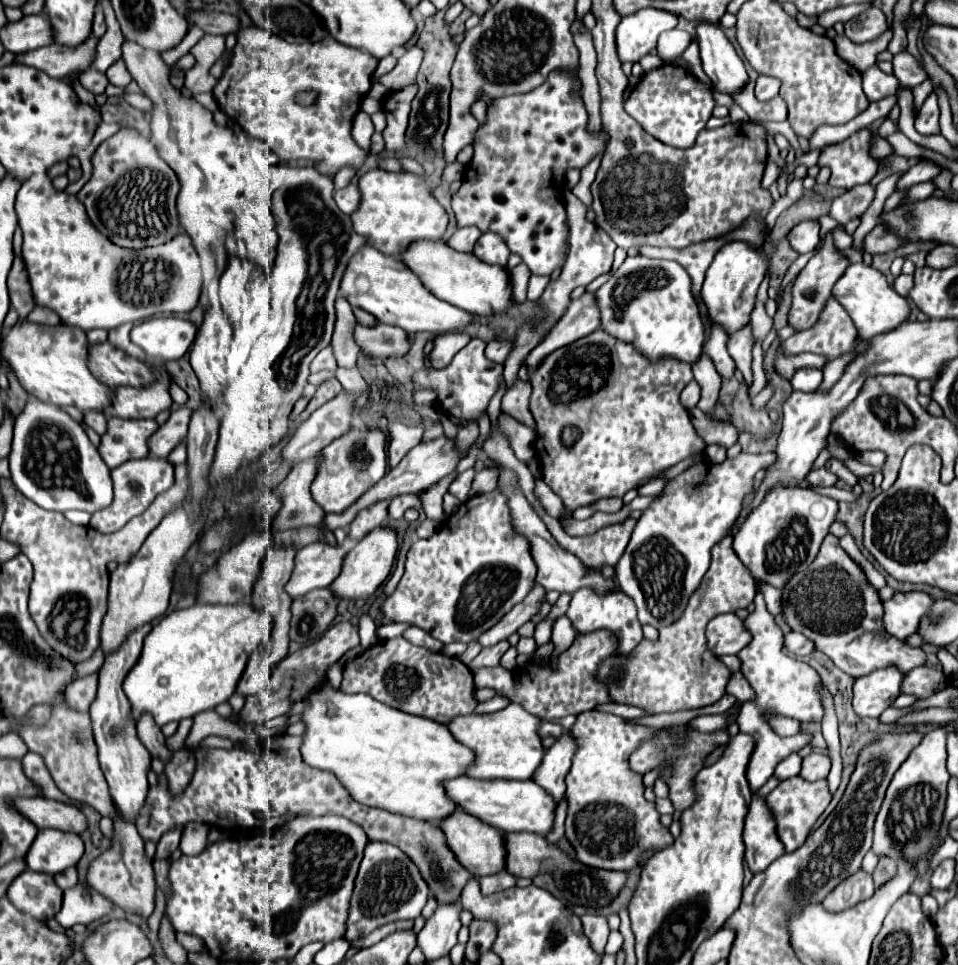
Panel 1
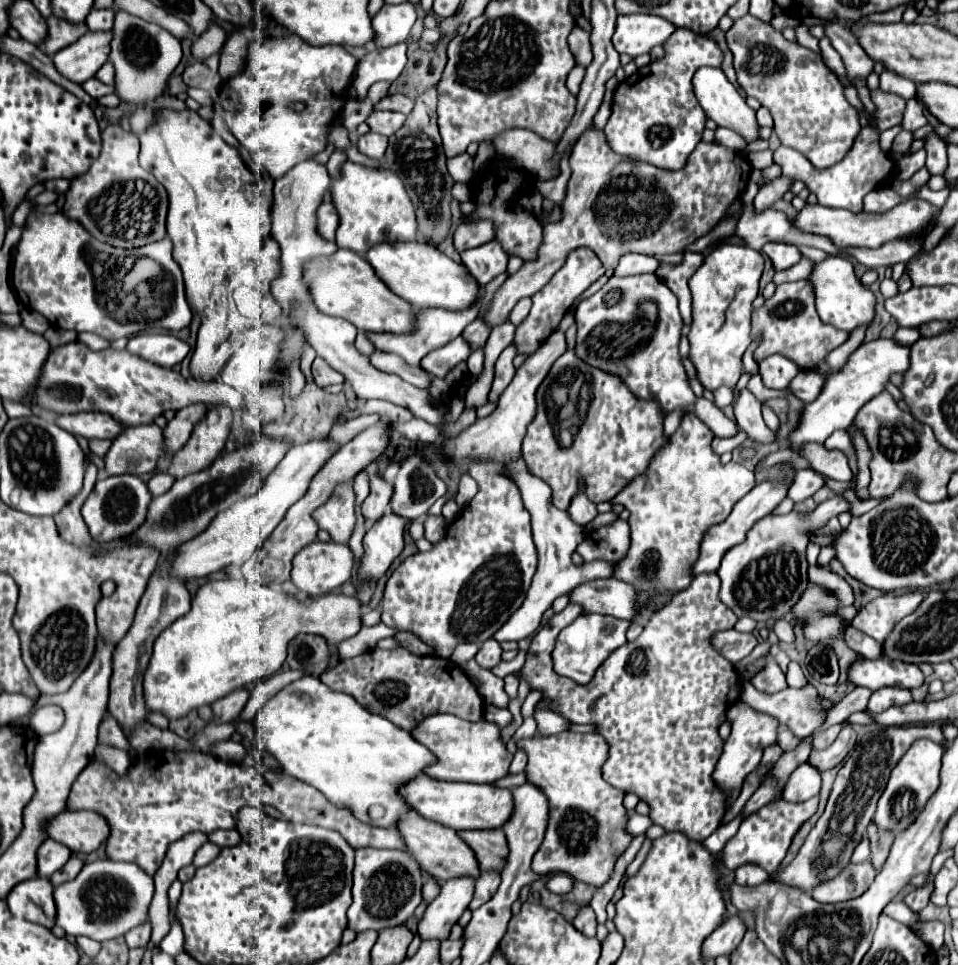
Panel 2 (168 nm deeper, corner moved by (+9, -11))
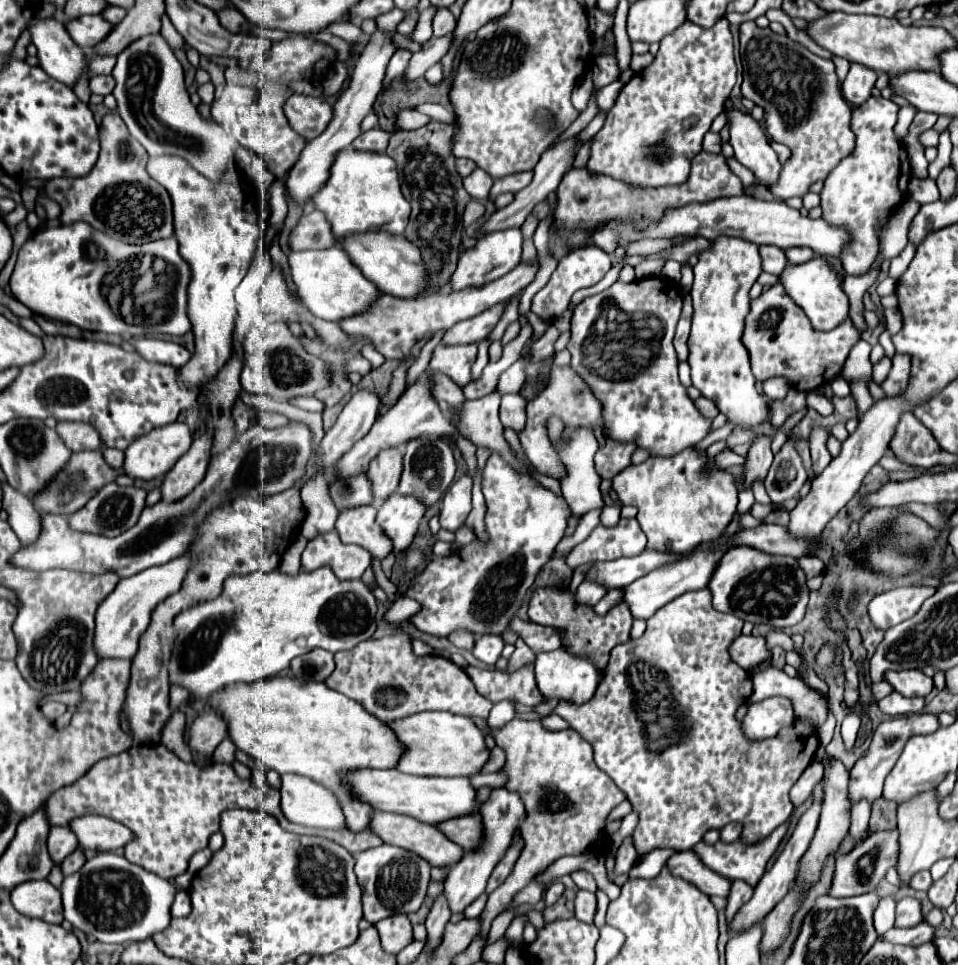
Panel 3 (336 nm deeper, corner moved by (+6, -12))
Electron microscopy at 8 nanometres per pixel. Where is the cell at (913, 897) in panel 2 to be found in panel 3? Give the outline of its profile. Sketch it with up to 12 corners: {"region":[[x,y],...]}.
{"region":[[916,898],[896,904],[896,928],[912,928],[924,920]]}

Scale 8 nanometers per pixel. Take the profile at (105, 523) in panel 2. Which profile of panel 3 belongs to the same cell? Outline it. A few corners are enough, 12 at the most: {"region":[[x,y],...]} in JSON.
{"region":[[104,486],[70,514],[78,532],[114,538],[132,528],[146,492]]}

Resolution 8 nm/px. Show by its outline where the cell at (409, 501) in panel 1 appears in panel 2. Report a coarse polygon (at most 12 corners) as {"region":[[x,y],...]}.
{"region":[[423,457],[401,463],[391,511],[423,517],[447,493]]}

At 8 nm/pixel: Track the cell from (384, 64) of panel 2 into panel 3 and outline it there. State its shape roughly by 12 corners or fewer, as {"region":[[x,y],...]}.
{"region":[[438,8],[422,10],[410,40],[422,44],[432,36],[432,18]]}

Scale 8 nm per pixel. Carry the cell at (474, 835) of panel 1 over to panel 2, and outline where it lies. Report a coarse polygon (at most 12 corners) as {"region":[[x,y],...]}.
{"region":[[409,811],[397,823],[423,873],[481,875],[457,831]]}

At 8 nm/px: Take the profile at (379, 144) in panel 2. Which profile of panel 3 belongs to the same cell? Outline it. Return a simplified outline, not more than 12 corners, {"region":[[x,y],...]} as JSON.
{"region":[[380,126],[362,132],[356,150],[384,152],[390,132]]}

